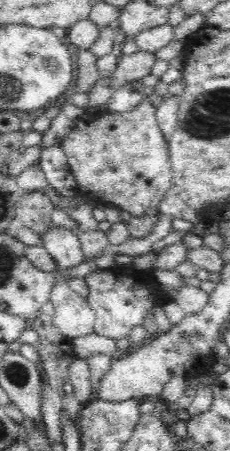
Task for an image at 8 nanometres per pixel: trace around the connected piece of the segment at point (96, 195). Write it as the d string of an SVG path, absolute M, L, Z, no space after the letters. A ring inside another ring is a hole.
M148 97L133 109L120 114L95 112L87 123L79 123L61 142L66 155L68 168L77 182L76 195L85 200L113 204L120 210L131 213L132 217L141 217L149 211L158 211L172 183L172 163L167 138L161 131L156 118L156 108Z

